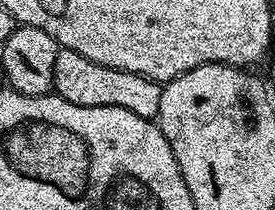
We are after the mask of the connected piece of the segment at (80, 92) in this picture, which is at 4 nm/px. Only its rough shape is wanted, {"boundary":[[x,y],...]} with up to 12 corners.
{"boundary":[[58,50],[53,91],[156,120],[162,84]]}

